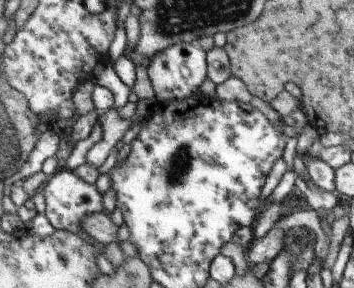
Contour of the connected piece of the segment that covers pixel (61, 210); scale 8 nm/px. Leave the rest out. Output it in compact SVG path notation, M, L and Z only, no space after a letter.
M69 170L55 172L47 177L40 187L40 192L45 204L44 215L55 230L67 231L67 233L75 235L81 231L79 221L85 215L103 211L102 195L96 190L95 185L84 182Z

